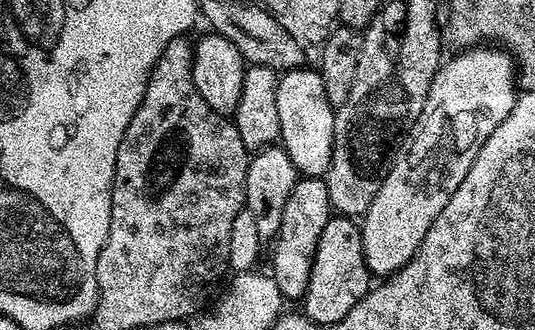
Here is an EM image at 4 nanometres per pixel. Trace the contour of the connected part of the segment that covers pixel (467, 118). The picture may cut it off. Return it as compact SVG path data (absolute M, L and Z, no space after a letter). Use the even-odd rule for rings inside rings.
M482 45L461 49L454 59L446 58L431 81L431 89L427 93L427 101L423 101L421 116L413 122L405 132L404 139L392 152L387 163L385 179L379 185L379 193L375 193L375 201L365 210L360 220L361 240L363 241L363 257L370 276L388 277L411 257L423 245L423 237L427 237L427 229L443 213L443 205L451 201L455 189L467 177L479 149L483 149L483 141L503 125L507 113L511 113L517 104L519 88L515 78L513 56L496 45Z

